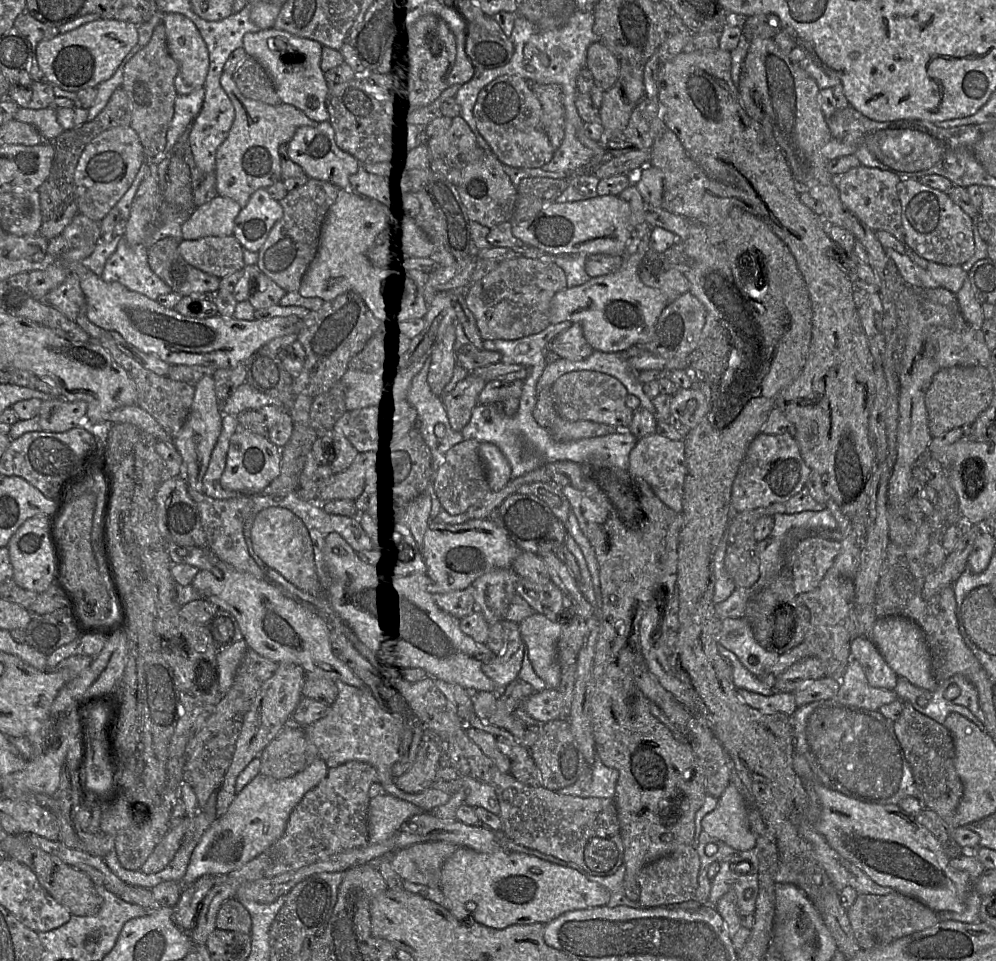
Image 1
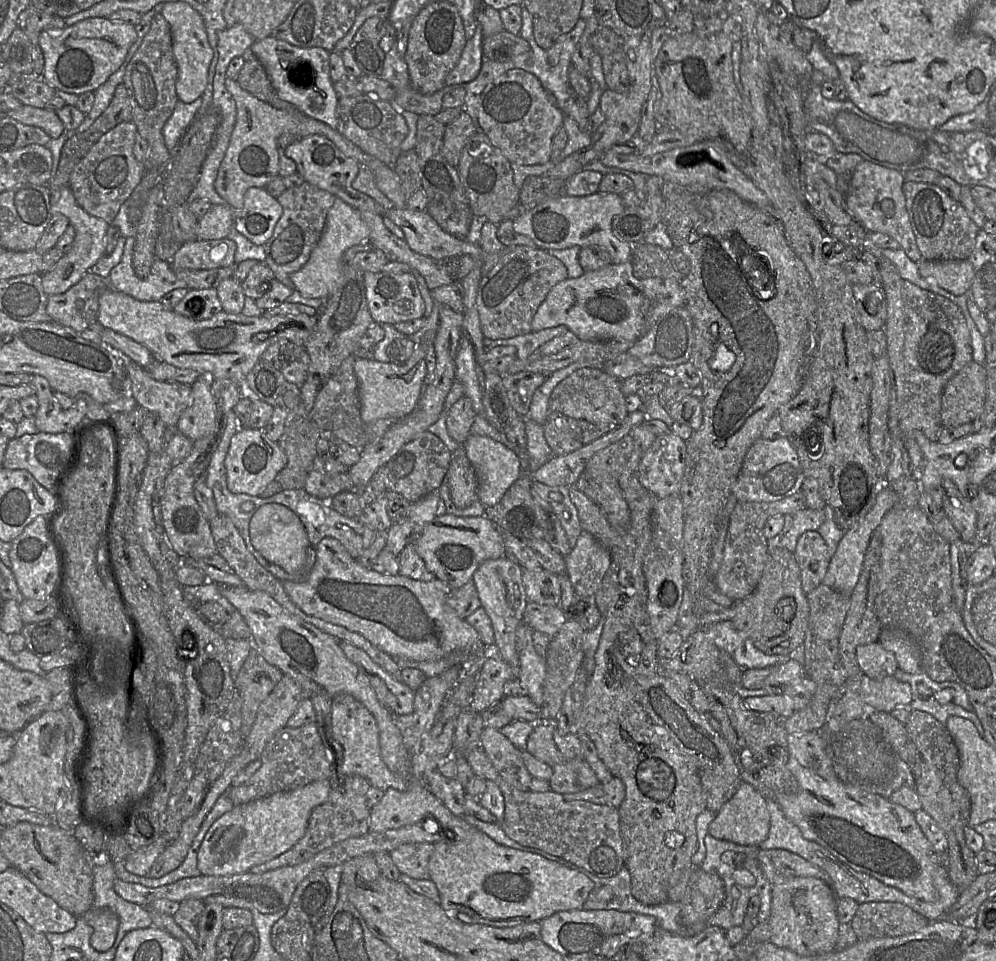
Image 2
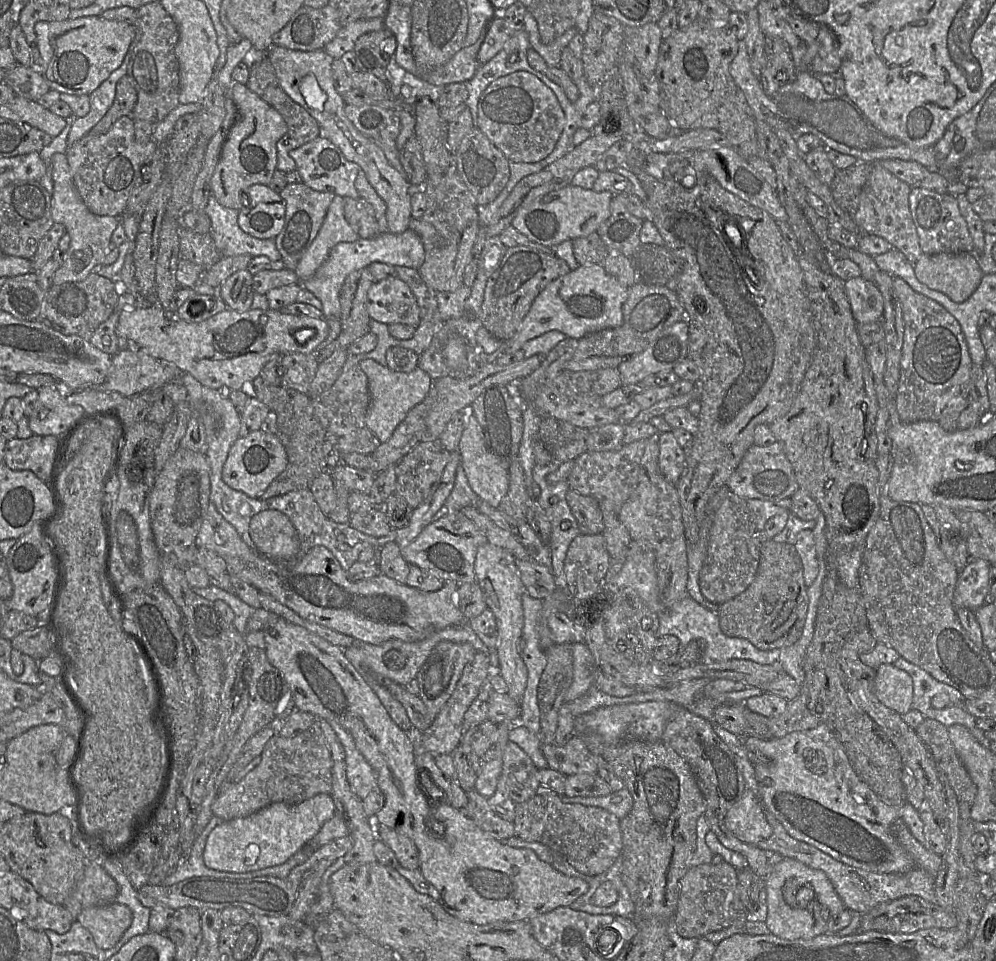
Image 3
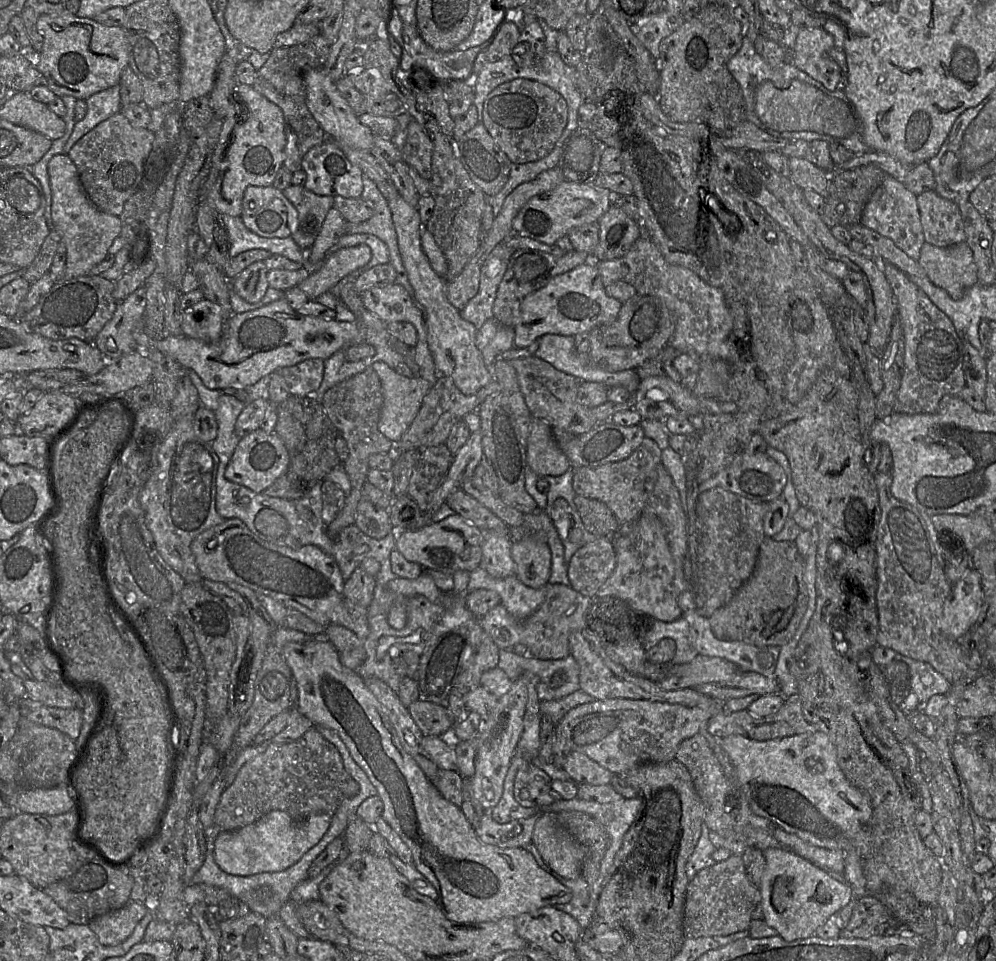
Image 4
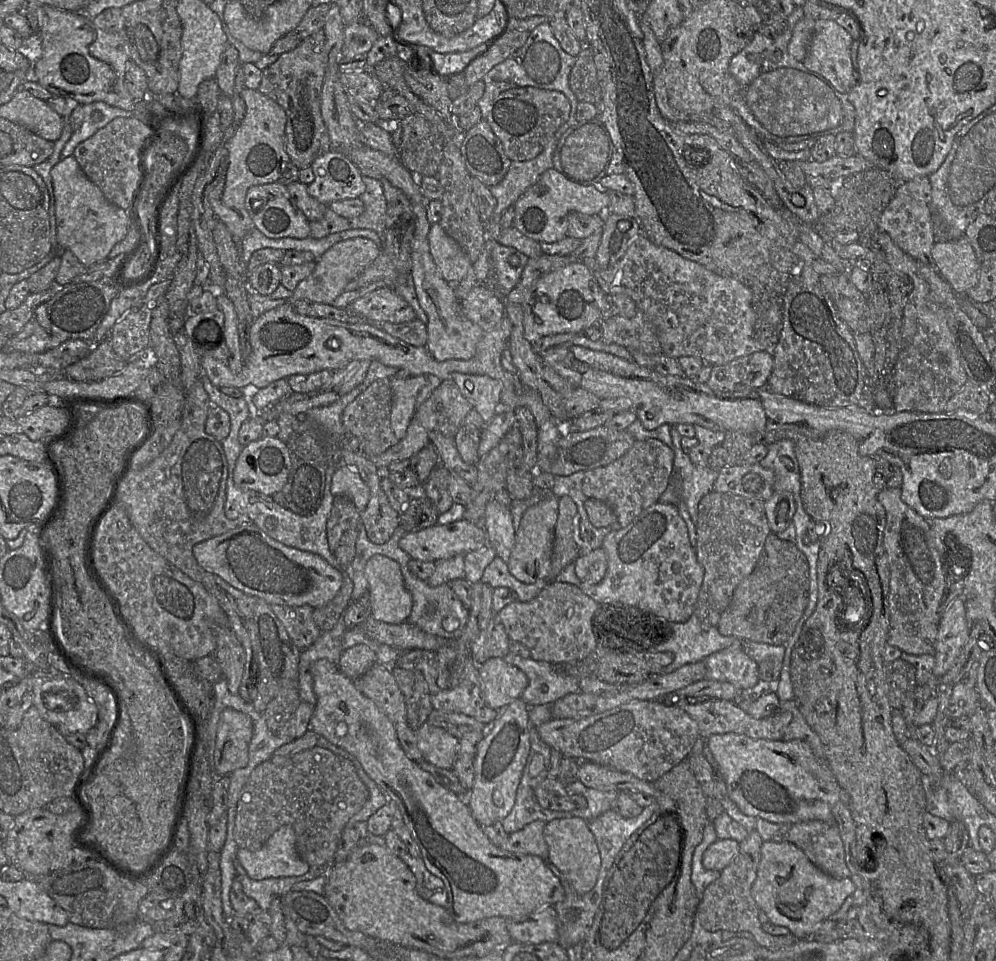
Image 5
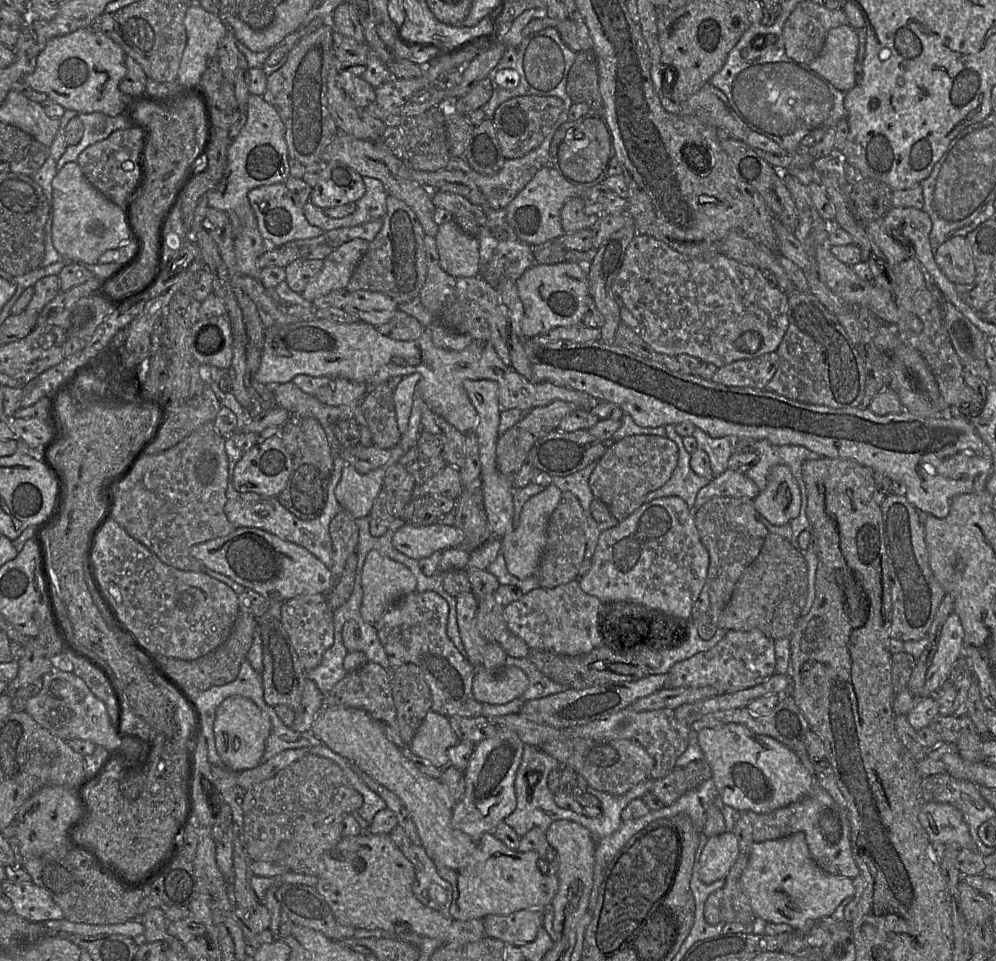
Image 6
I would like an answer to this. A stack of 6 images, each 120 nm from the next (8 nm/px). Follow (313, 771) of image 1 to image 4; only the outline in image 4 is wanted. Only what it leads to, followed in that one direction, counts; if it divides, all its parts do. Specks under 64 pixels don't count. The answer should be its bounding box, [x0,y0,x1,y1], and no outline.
[214,810,332,876]

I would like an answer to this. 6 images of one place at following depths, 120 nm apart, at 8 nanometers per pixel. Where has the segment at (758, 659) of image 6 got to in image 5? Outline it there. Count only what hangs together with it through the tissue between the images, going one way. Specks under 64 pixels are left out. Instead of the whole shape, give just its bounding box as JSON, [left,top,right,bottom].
[704,640,760,690]

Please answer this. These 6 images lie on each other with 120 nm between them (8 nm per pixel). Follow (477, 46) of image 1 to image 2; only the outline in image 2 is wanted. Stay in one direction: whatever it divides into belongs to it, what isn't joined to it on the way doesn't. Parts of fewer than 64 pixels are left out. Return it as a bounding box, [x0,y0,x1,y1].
[482,29,529,62]

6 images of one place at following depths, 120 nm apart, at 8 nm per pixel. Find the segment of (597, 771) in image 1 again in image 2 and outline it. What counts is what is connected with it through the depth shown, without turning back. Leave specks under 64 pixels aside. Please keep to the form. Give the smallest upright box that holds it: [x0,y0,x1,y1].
[563,777,625,809]

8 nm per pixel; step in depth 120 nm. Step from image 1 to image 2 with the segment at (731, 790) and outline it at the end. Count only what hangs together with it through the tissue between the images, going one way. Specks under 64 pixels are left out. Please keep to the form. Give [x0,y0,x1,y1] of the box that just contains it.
[709,782,770,846]

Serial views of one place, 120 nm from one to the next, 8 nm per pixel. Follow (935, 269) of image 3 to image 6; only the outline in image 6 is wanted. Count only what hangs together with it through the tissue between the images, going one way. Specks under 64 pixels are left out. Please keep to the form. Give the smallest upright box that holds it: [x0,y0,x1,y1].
[934,236,975,285]

